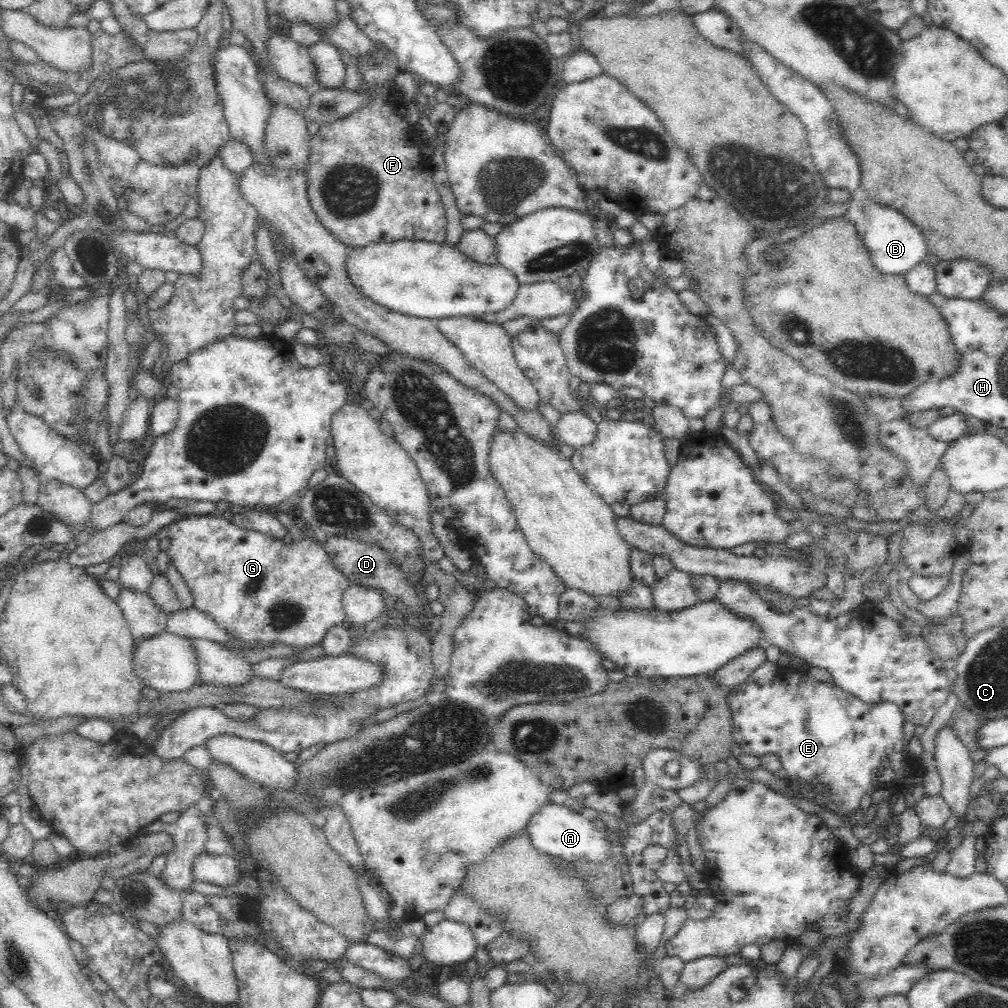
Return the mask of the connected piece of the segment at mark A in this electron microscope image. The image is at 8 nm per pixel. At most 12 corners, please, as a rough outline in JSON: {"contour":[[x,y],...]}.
{"contour":[[546,803],[524,829],[552,858],[612,856],[606,831],[581,812]]}

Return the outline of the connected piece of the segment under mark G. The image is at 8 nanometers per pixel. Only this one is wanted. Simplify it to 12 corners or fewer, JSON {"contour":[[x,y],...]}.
{"contour":[[169,524],[193,606],[261,646],[320,645],[349,578],[310,533]]}

